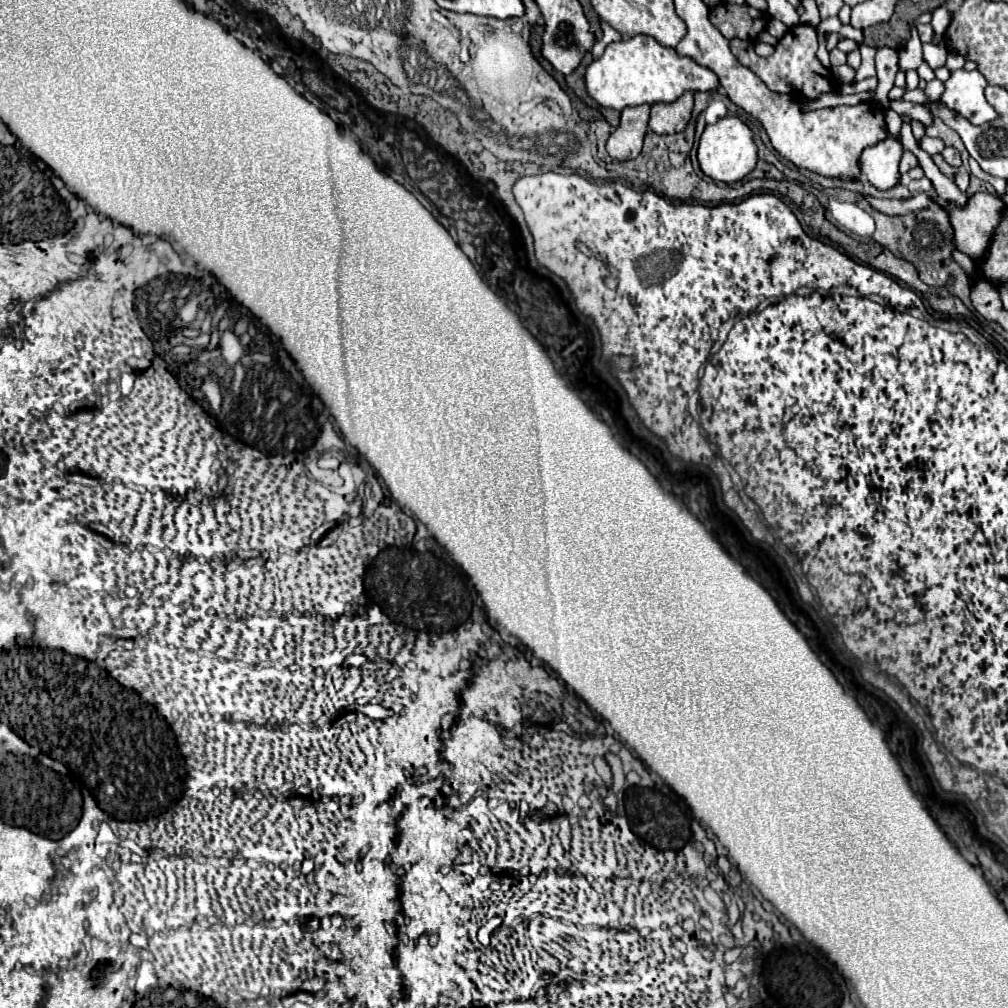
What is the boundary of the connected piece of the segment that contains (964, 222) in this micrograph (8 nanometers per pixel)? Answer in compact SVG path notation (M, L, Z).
M976 193L964 209L948 209L954 227L954 243L974 263L986 255L992 231L1000 225L1004 209L1006 203L990 193Z

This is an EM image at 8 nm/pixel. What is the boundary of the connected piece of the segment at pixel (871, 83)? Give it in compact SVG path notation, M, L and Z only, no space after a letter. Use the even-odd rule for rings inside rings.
M870 77L870 79L864 79L864 81L856 83L856 85L842 85L842 87L838 87L838 91L840 91L840 93L860 93L860 91L874 91L874 89L876 89L876 85L878 85L878 79L876 79L876 77Z

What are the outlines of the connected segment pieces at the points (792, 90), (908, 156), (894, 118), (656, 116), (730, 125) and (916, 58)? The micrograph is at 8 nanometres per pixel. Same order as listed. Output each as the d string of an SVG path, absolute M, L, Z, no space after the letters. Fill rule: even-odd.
M798 25L788 29L788 33L778 41L774 55L760 57L754 53L754 43L742 41L742 63L744 67L752 69L760 79L768 85L768 89L776 93L794 95L798 99L818 99L824 93L836 91L836 79L828 67L824 67L818 57L818 41L816 41L816 29L810 25Z
M904 150L899 164L899 171L908 173L912 167L918 167L918 159L916 159L916 155L912 151Z
M888 109L888 111L884 113L884 117L886 117L886 127L888 127L888 131L890 131L892 135L900 135L902 117L900 117L896 111L892 111L892 109Z
M684 93L674 103L656 103L652 105L650 129L658 135L680 133L688 125L694 107L694 93Z
M724 117L716 125L706 125L700 145L698 145L698 161L704 175L722 183L742 181L748 173L754 171L758 161L758 149L752 139L752 131L738 117Z
M912 29L912 37L910 41L906 43L906 47L898 53L898 69L902 71L912 71L912 69L918 69L922 63L922 43L918 39L918 33L916 29Z

